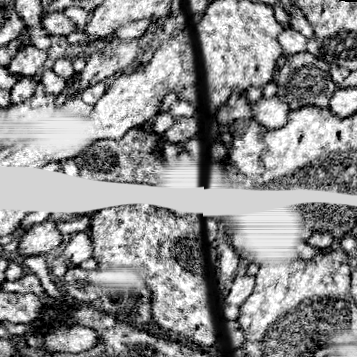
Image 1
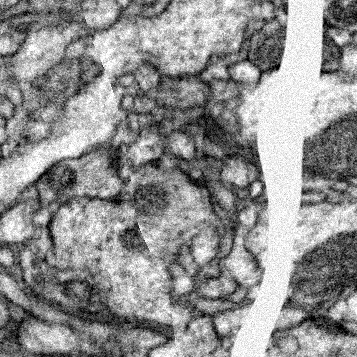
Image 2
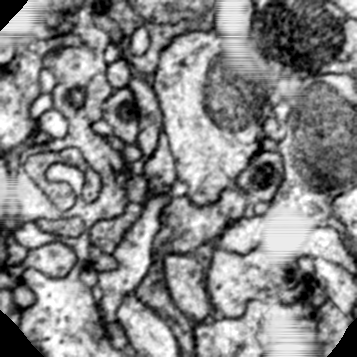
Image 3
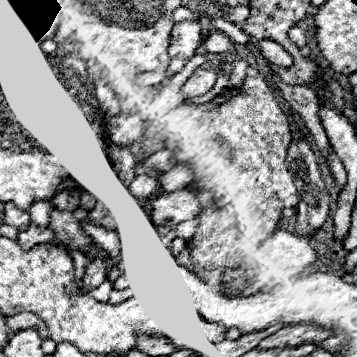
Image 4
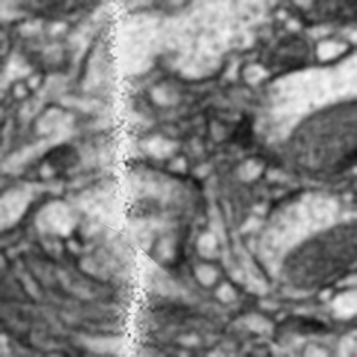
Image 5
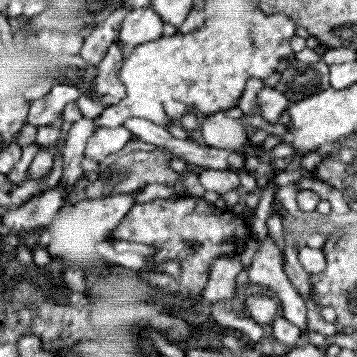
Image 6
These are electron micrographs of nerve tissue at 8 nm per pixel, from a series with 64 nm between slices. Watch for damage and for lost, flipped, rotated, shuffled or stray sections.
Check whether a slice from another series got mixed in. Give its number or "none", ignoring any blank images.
3

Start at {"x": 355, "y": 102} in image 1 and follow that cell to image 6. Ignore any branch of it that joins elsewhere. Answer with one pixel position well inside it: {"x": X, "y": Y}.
{"x": 345, "y": 75}

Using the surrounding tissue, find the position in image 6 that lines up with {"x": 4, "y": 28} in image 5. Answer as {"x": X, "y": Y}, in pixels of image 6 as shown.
{"x": 17, "y": 44}

